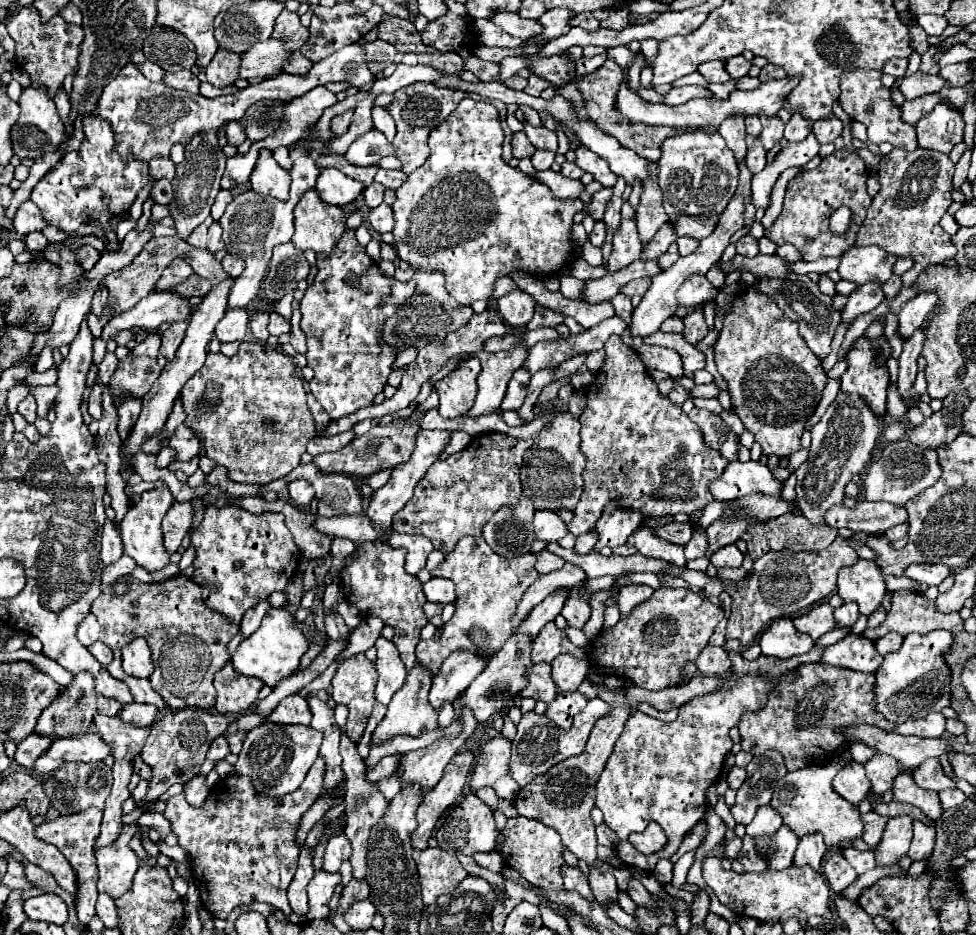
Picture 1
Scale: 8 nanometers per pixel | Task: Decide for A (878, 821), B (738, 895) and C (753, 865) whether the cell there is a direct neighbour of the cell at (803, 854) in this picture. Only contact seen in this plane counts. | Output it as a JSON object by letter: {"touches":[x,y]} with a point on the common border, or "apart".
{"A":"apart","B":{"touches":[807,865]},"C":"apart"}

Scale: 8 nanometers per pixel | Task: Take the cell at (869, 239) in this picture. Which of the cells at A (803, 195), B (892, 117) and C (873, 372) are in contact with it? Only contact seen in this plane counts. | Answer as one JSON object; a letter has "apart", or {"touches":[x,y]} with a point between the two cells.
{"A":{"touches":[863,221]},"B":{"touches":[905,149]},"C":"apart"}

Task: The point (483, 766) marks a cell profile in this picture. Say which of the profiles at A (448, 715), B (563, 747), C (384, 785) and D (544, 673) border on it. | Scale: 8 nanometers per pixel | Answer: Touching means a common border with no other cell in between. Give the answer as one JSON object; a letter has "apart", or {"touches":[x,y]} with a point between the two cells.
{"A":"apart","B":{"touches":[509,757]},"C":"apart","D":"apart"}

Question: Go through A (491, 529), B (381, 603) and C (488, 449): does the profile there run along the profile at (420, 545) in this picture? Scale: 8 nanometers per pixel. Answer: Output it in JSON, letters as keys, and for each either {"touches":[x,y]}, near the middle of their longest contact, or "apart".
{"A":"apart","B":{"touches":[405,558]},"C":{"touches":[417,534]}}

